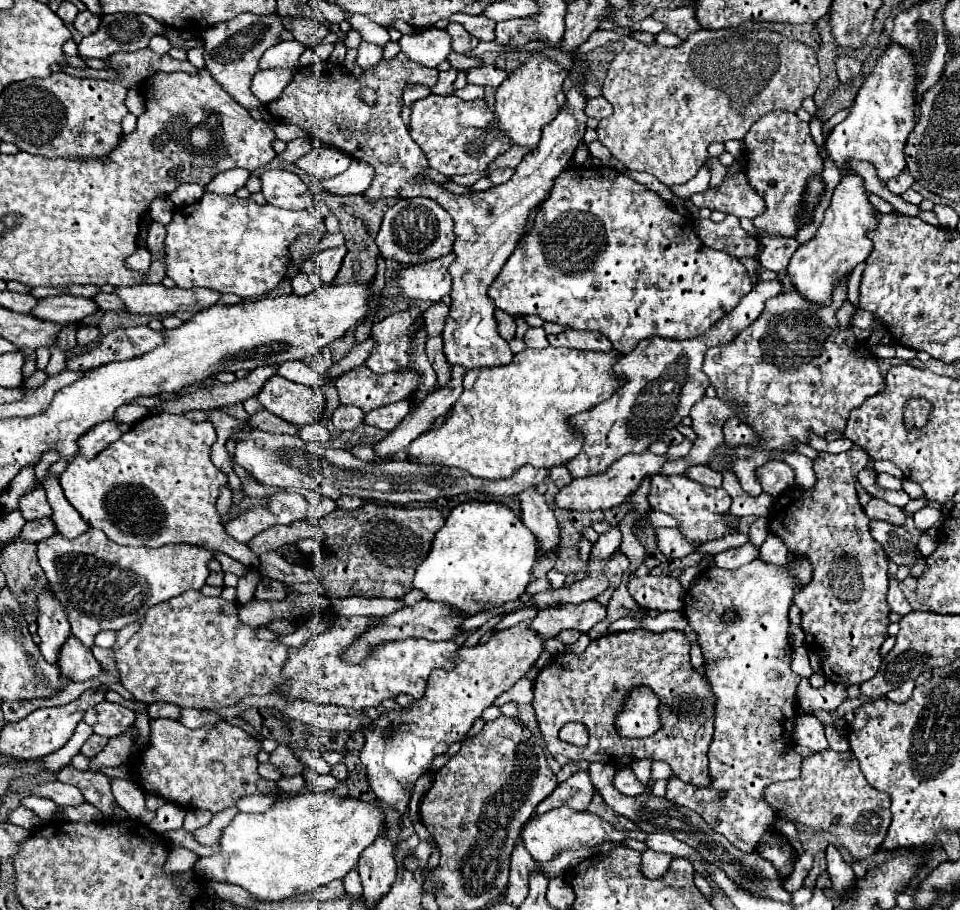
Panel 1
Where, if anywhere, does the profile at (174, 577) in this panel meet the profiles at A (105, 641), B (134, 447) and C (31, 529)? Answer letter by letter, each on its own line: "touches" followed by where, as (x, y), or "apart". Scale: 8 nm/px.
A: touches (101, 631)
B: touches (149, 546)
C: touches (47, 537)

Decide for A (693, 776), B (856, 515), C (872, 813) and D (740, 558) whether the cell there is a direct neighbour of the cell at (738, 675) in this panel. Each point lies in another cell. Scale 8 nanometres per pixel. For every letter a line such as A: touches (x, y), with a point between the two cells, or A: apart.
A: touches (709, 745)
B: touches (809, 578)
C: touches (778, 781)
D: touches (736, 567)

